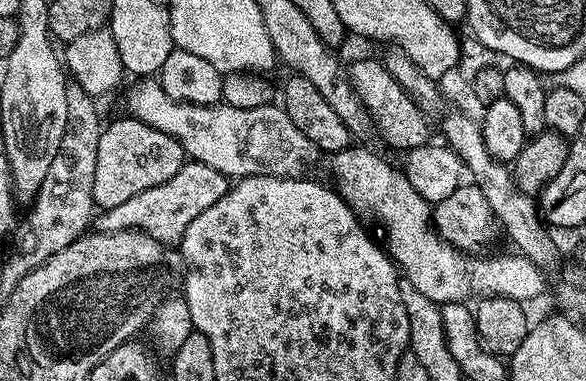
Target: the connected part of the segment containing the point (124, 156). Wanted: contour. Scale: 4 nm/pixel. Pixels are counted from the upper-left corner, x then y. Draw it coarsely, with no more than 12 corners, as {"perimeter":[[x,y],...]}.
{"perimeter":[[138,118],[116,119],[96,148],[99,211],[188,161],[177,138]]}

